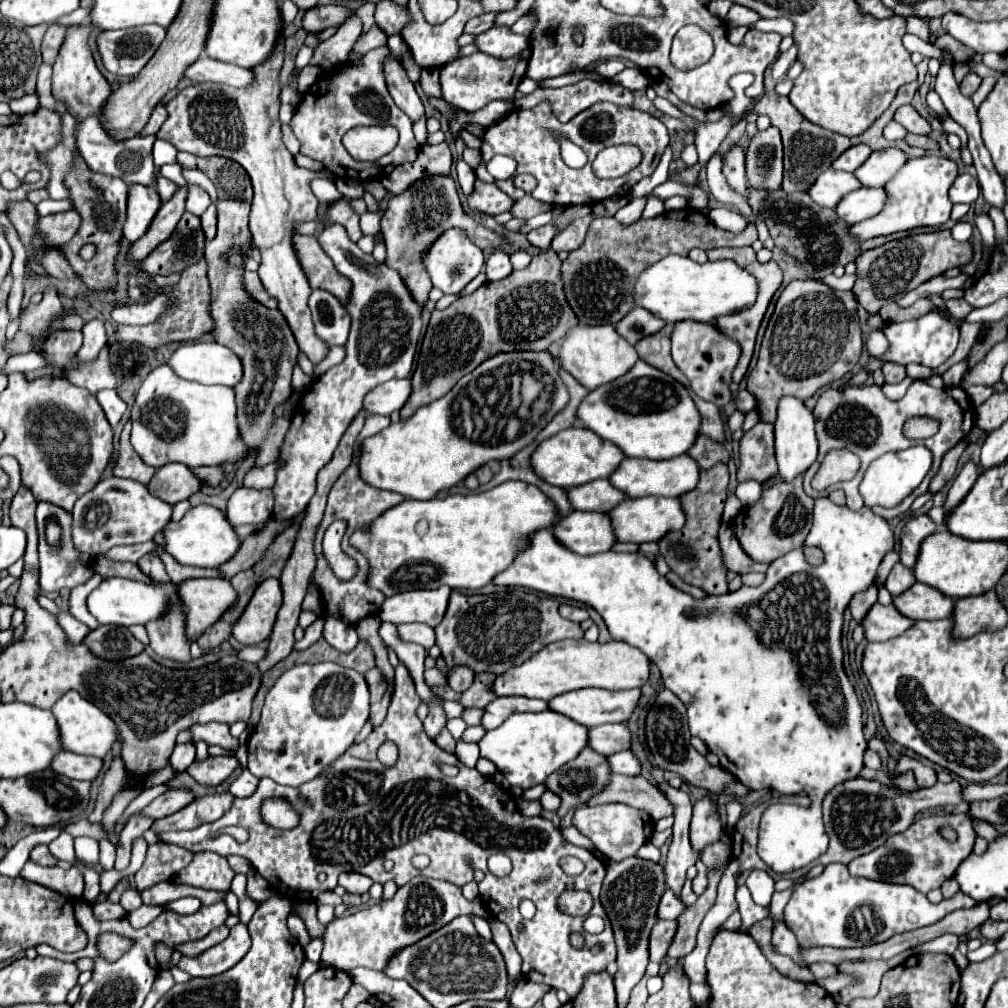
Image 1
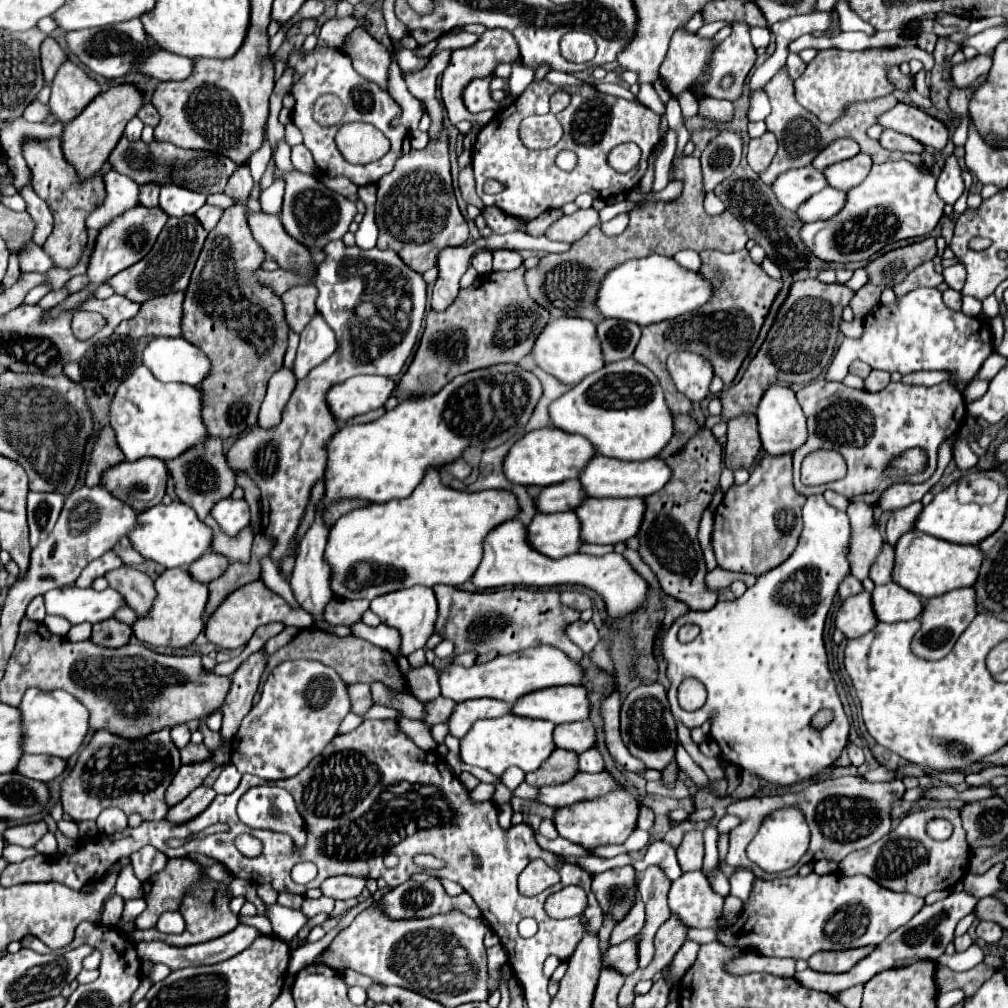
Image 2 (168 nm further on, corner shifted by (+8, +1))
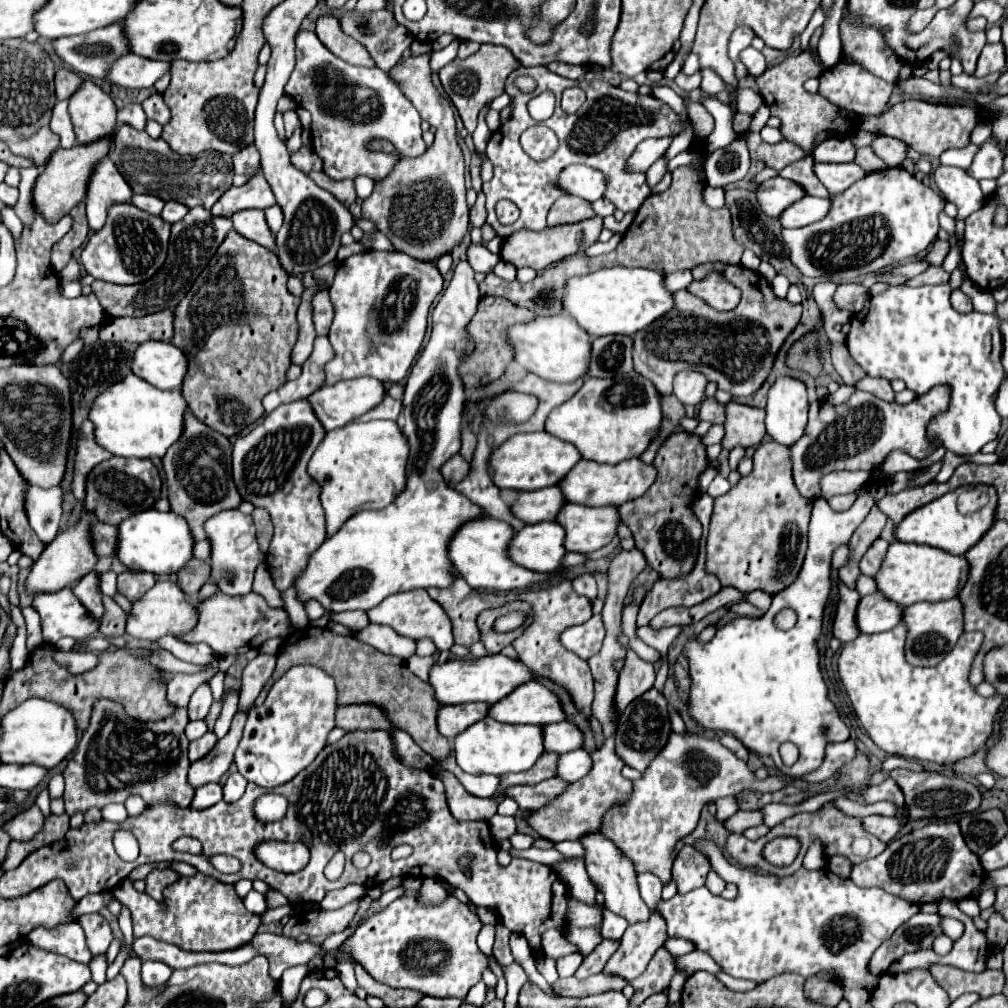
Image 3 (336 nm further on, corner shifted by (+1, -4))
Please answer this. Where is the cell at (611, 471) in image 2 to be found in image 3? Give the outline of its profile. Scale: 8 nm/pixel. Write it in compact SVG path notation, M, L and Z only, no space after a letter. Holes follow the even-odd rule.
M638 458L624 460L614 466L580 460L558 486L562 488L566 502L584 504L584 506L620 506L626 500L634 500L634 498L642 496L654 484L656 476L658 476L656 468L652 464L638 460Z

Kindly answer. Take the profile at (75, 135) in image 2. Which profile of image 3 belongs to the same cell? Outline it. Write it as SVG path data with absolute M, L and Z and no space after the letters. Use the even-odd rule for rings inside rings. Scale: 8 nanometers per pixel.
M104 136L104 140L94 140L90 144L78 144L74 148L58 148L48 166L40 170L40 176L34 186L34 204L36 210L48 220L58 222L66 216L76 204L80 204L86 196L86 184L90 180L90 172L94 172L94 164L100 164L114 144L114 136Z

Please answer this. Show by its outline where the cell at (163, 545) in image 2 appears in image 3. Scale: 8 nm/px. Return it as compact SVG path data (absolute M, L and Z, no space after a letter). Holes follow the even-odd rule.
M146 510L136 516L126 518L118 526L118 554L116 556L126 568L132 568L132 570L142 570L142 572L152 572L152 574L174 574L192 560L192 550L194 550L194 536L190 536L190 526L176 512Z

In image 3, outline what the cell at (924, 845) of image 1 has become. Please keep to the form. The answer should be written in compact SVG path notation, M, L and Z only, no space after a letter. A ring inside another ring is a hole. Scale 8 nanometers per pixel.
M942 820L890 840L882 854L854 864L850 880L862 888L878 886L914 904L926 904L940 898L962 900L972 896L984 882L984 868L978 856L966 846L958 822Z

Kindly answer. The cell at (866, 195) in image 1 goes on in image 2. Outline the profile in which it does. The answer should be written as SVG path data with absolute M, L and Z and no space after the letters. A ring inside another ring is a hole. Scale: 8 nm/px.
M825 187L799 205L797 217L803 223L831 219L831 215L835 215L835 211L839 211L839 207L843 207L843 199L845 199L845 191Z

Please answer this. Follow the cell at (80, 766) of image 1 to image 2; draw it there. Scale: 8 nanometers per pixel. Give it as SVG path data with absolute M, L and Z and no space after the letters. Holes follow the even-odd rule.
M21 755L15 773L35 779L35 781L51 781L65 771L65 759L55 759L51 755Z

